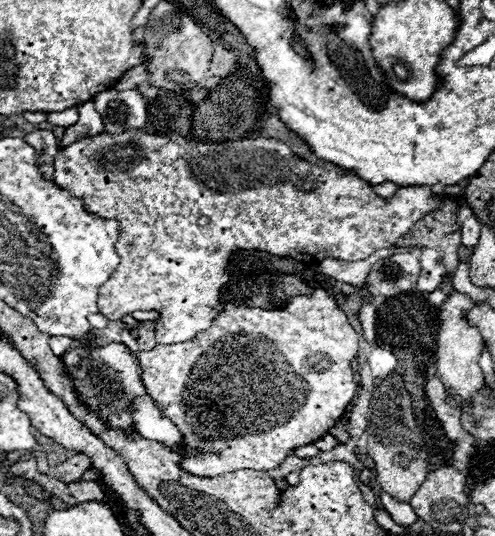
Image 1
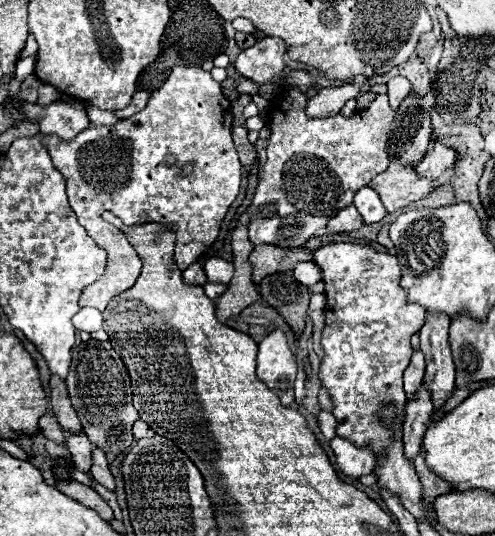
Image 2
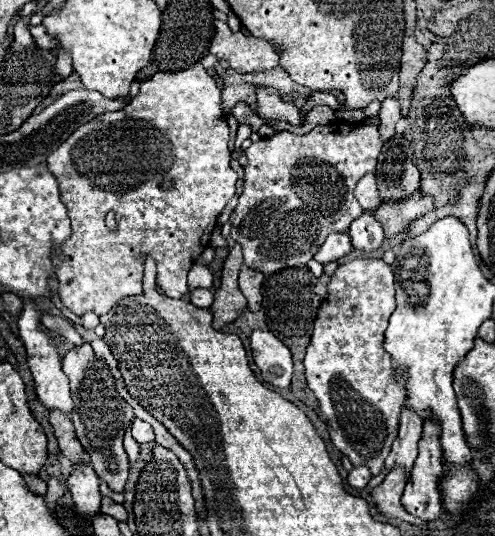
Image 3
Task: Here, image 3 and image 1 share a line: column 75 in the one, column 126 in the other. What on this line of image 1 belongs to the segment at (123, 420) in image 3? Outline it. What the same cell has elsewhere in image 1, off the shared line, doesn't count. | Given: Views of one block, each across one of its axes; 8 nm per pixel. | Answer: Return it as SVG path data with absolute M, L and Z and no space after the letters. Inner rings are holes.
M106 344L106 346L100 346L100 348L94 348L94 346L78 346L70 352L66 352L64 356L60 356L68 374L72 376L72 380L76 382L76 388L80 392L80 400L84 400L90 408L96 408L98 416L102 416L104 420L108 420L108 426L112 428L128 428L132 426L134 430L134 424L132 424L132 414L128 410L128 402L134 398L134 396L140 396L144 394L144 384L140 380L140 368L138 368L138 362L136 358L130 354L130 350L124 346L124 344Z

